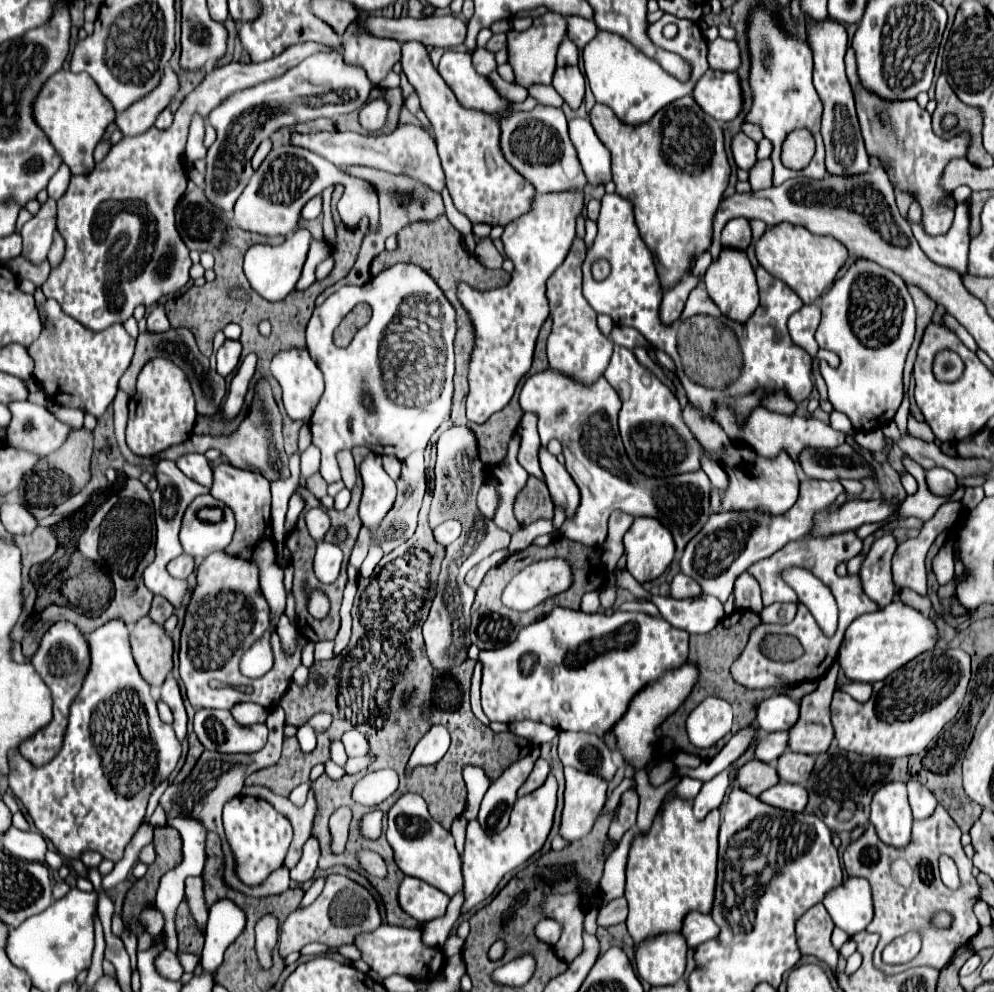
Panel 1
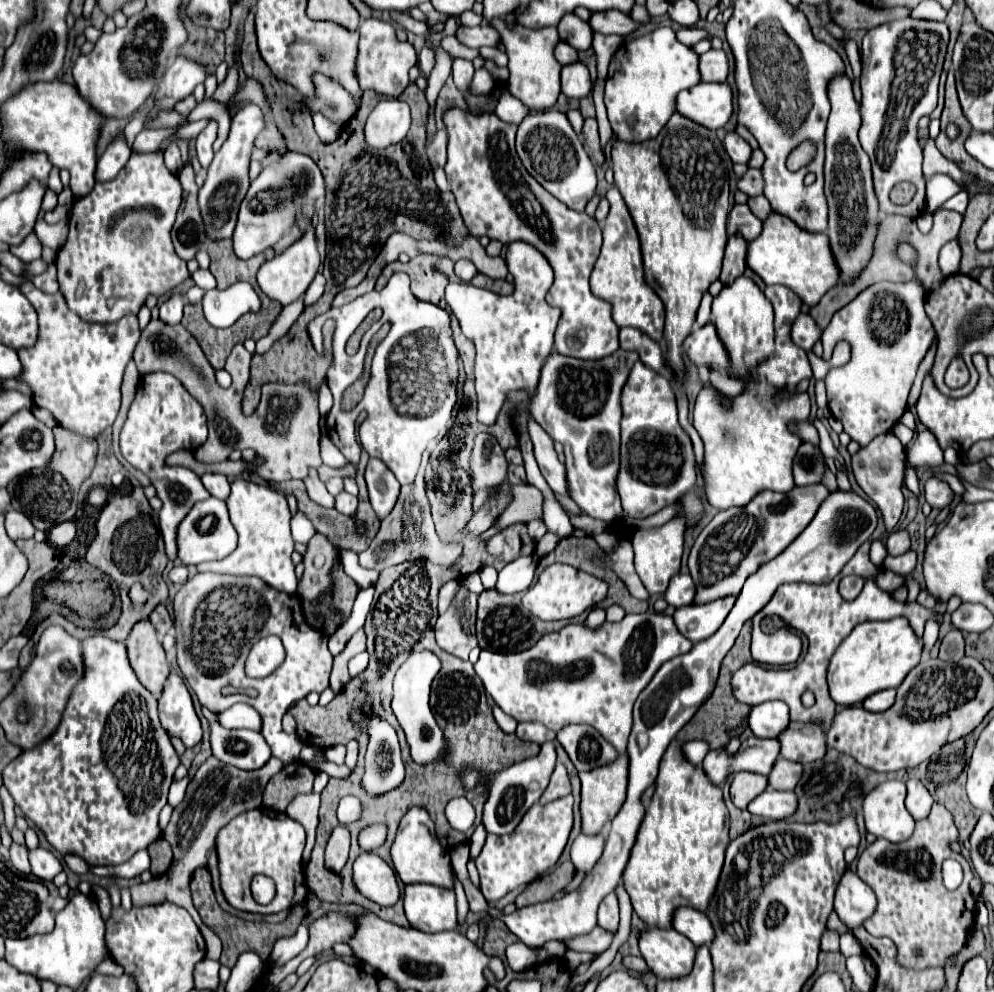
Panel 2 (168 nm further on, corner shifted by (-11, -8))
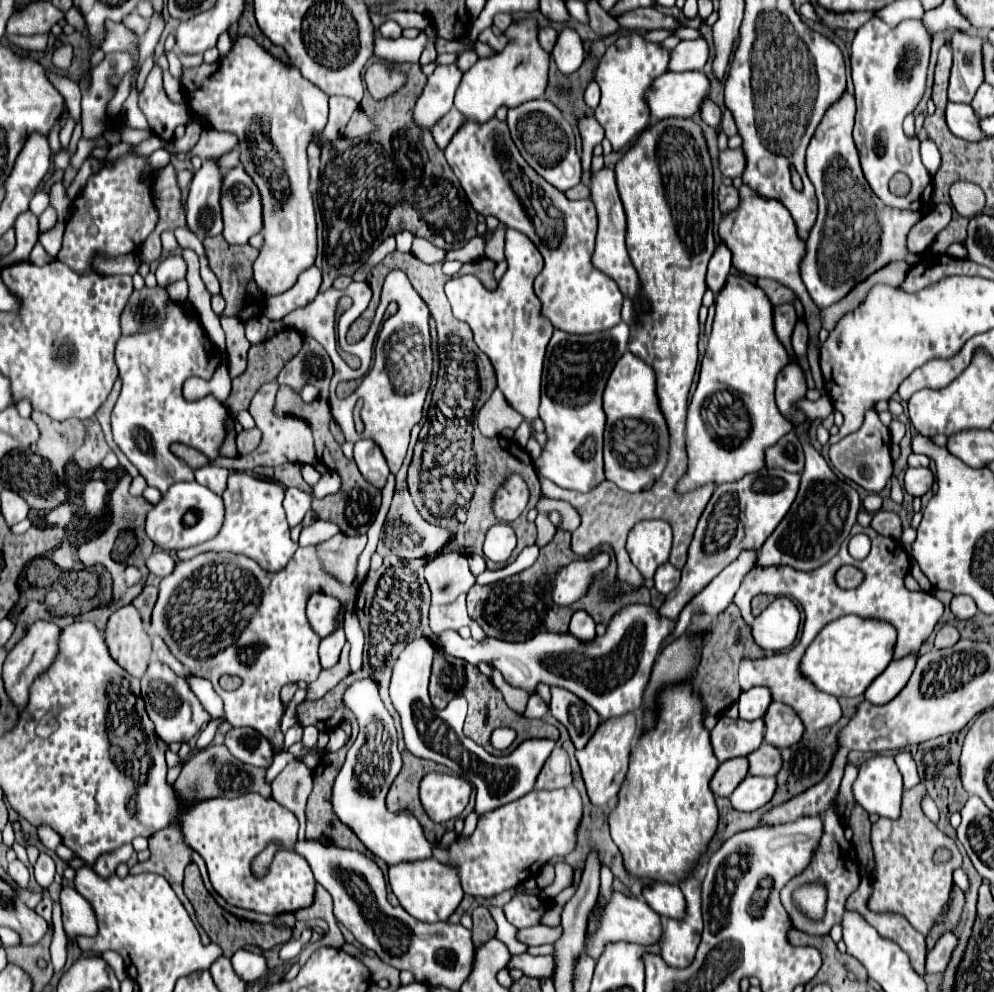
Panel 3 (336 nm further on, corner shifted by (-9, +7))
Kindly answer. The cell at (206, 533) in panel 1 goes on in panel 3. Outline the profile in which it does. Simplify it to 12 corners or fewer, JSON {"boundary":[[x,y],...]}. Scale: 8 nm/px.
{"boundary":[[195,481],[171,485],[145,533],[179,551],[219,533],[223,499]]}

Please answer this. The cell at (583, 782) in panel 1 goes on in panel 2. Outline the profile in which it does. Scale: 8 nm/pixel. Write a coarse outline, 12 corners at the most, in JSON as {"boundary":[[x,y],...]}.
{"boundary":[[627,756],[579,772],[581,830],[601,832],[625,802]]}

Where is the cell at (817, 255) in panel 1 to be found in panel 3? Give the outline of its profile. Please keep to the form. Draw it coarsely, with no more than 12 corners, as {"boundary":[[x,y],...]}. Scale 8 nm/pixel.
{"boundary":[[747,185],[719,237],[733,267],[767,277],[801,301],[817,389],[820,310],[801,277],[805,243],[791,213]]}

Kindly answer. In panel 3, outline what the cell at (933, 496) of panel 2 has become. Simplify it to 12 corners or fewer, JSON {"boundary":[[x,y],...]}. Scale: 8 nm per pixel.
{"boundary":[[907,469],[903,489],[911,497],[933,485],[929,469]]}

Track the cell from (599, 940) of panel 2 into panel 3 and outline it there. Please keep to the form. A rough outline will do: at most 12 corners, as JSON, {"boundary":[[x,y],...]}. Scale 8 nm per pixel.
{"boundary":[[535,925],[517,931],[525,945],[553,943],[561,927]]}

